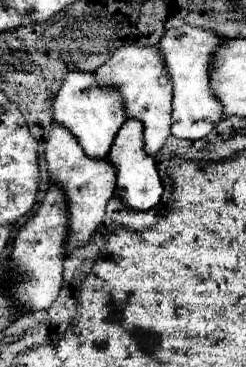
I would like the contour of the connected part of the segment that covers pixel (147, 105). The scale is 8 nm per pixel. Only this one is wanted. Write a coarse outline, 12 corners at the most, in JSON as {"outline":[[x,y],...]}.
{"outline":[[158,46],[118,48],[96,72],[144,122],[156,156],[170,132],[172,80]]}

